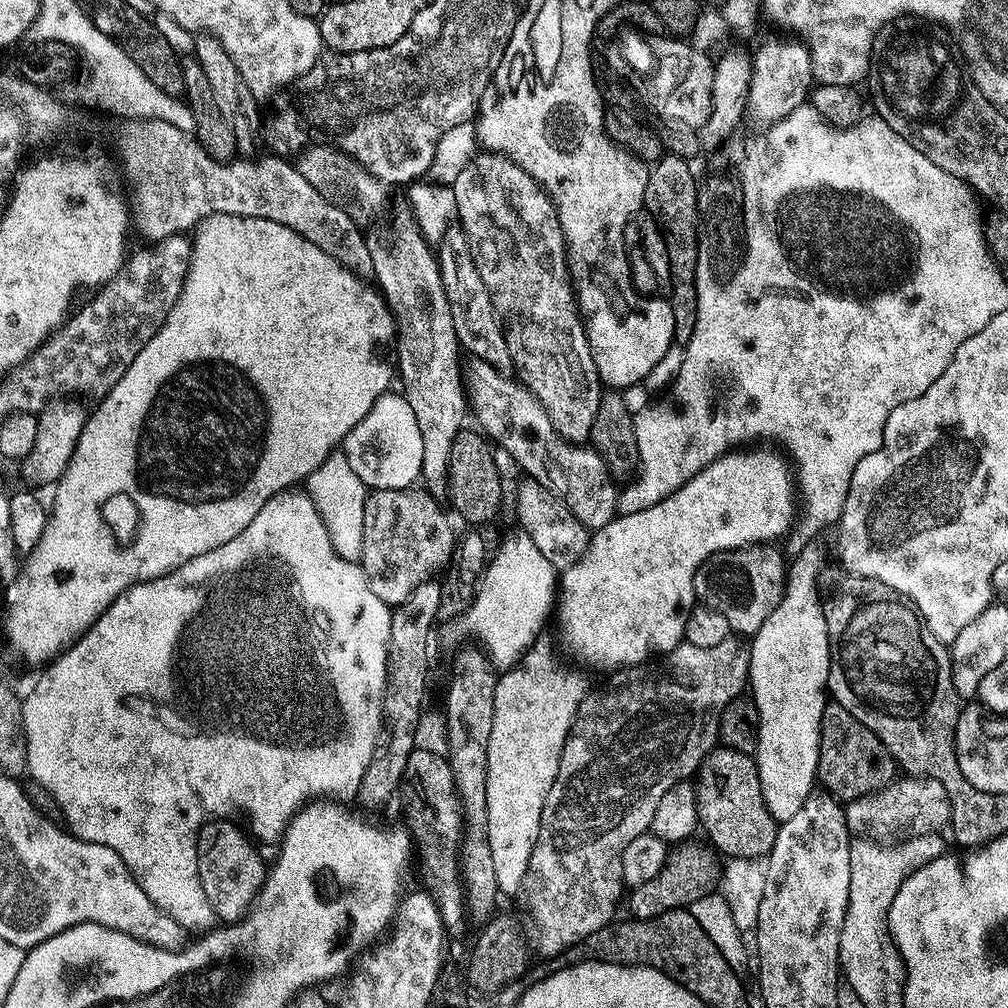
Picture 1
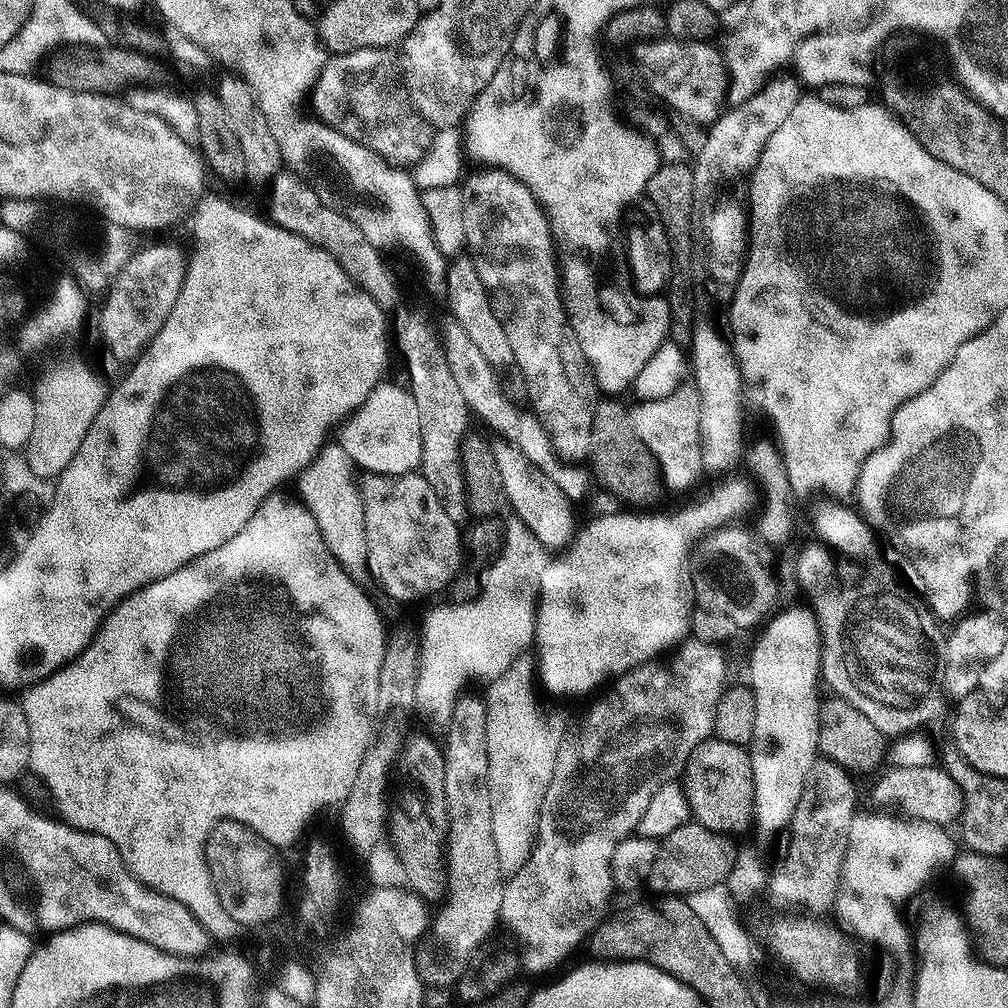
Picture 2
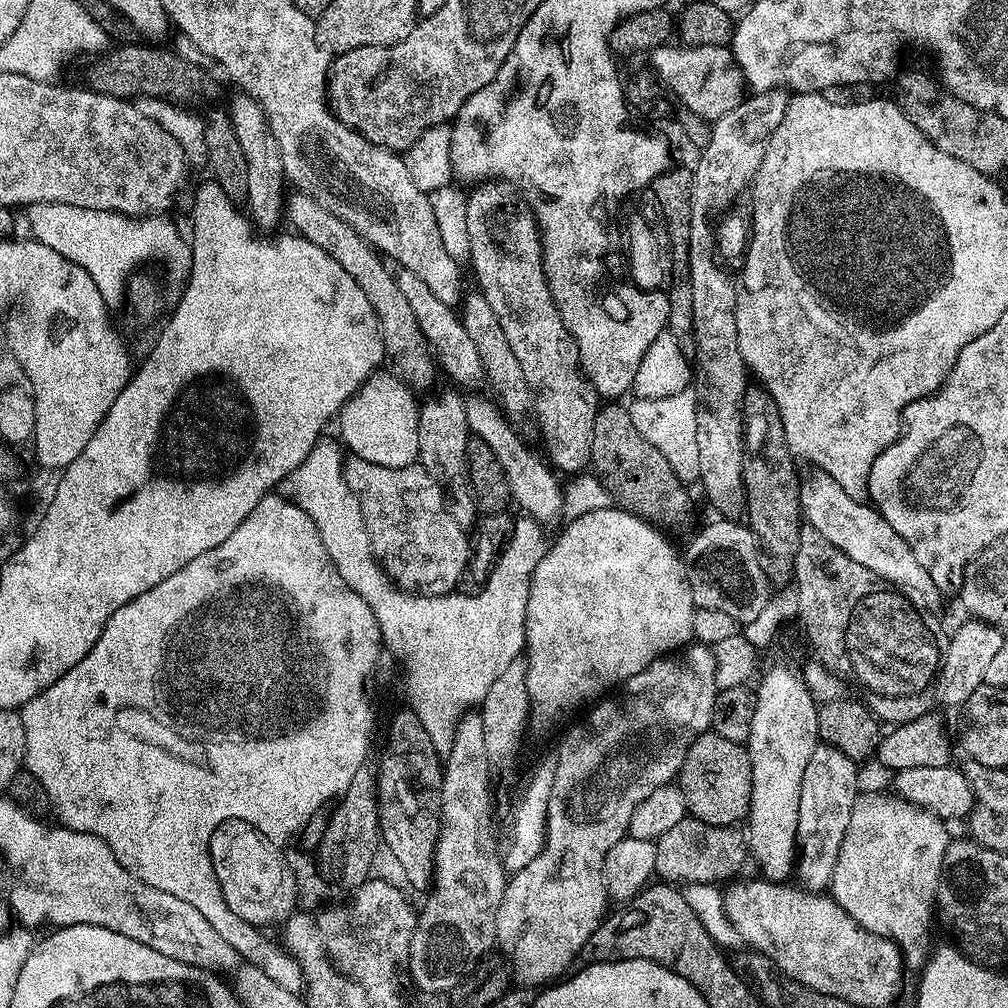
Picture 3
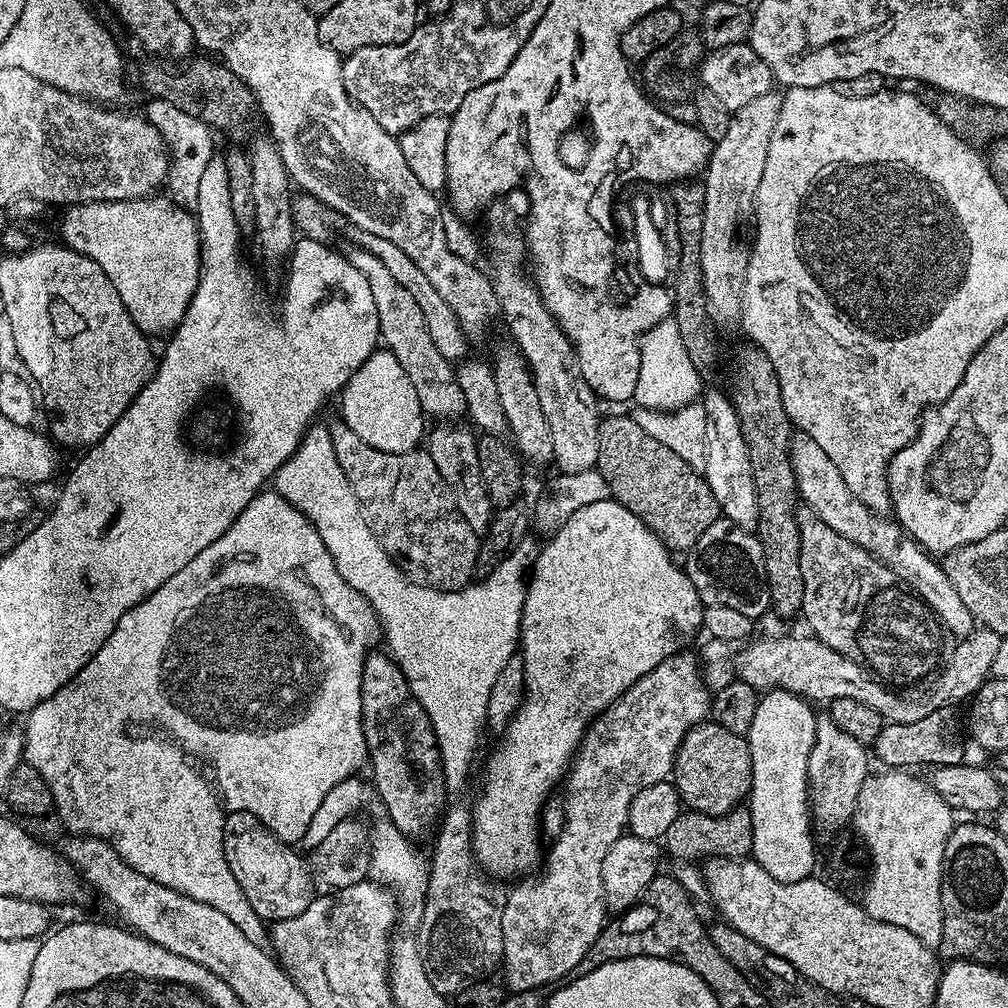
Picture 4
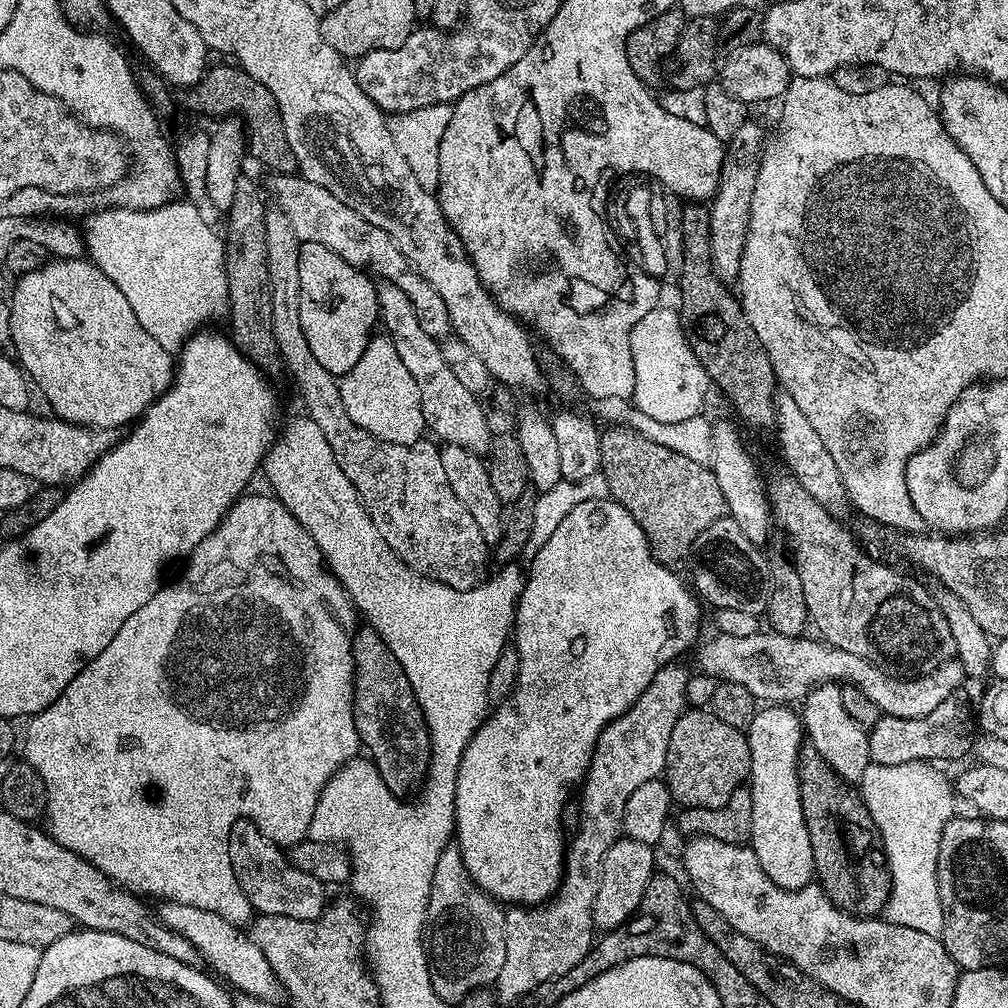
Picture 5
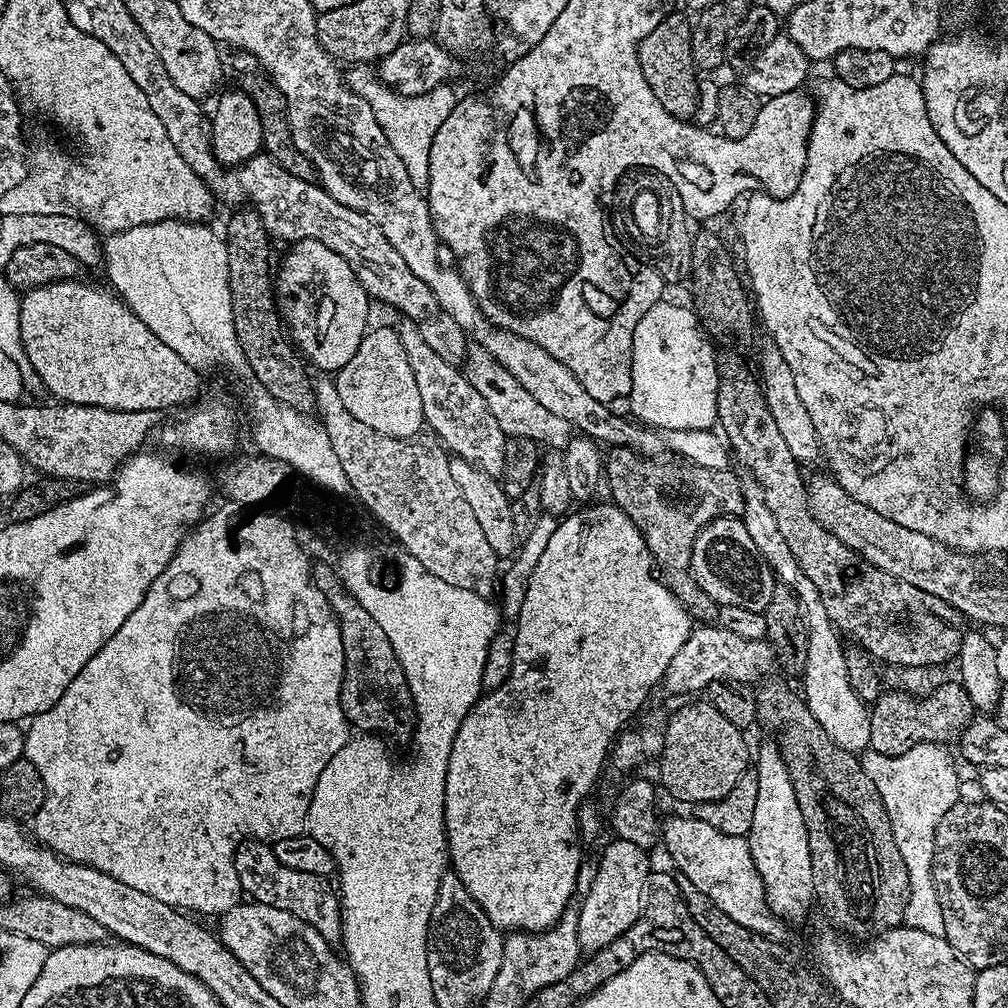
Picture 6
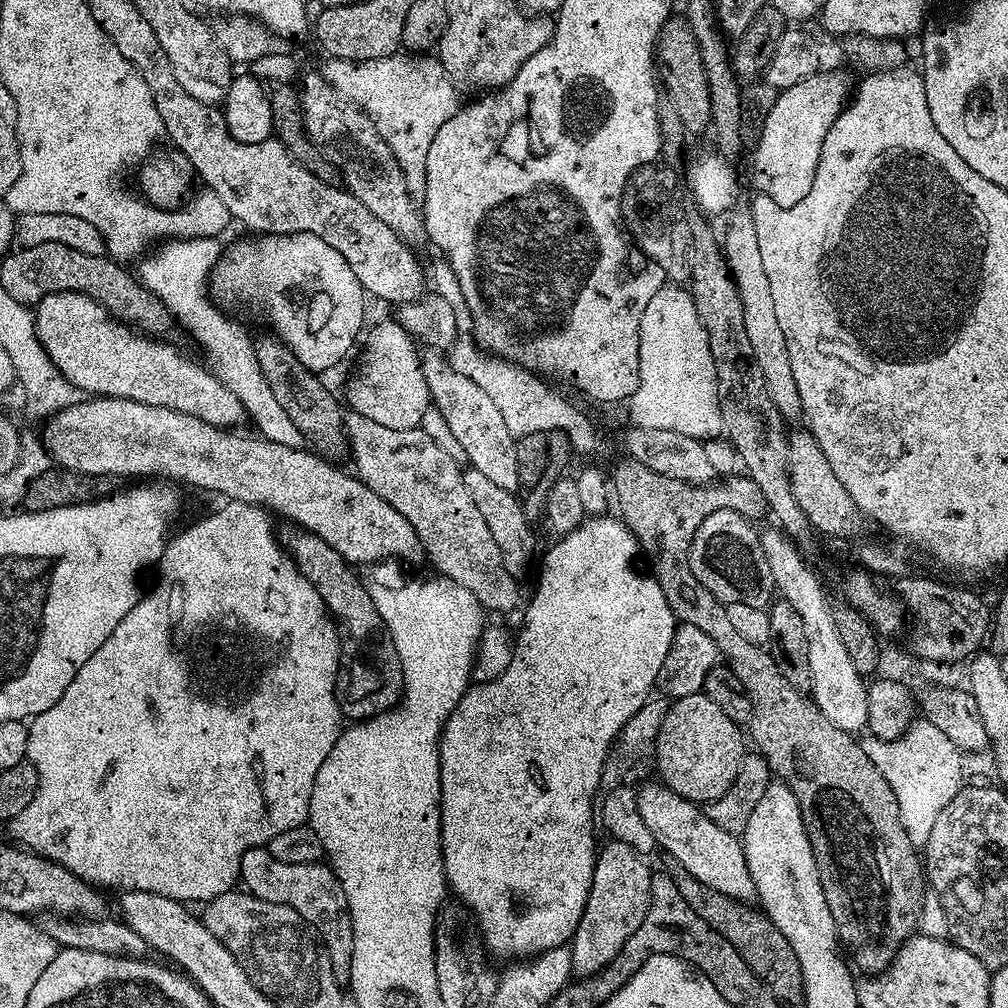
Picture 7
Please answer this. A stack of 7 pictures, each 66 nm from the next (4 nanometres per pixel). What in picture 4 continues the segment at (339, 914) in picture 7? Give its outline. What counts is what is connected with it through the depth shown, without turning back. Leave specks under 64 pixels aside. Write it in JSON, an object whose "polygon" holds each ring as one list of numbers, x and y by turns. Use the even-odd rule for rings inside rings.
{"polygon":[[234,813,226,818,224,857,228,869,261,921,294,918,313,902,314,881,302,856,292,851,296,850,272,836,250,813]]}

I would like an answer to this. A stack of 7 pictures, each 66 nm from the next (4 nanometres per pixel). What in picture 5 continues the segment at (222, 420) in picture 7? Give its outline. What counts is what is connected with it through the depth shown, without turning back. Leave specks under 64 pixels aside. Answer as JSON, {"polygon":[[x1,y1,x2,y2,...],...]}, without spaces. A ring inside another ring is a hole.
{"polygon":[[86,258,50,260,40,268,23,273,17,280,19,281,14,288,12,300,9,299,8,302,8,321,11,326,9,339,12,347,14,346,16,352,14,354,22,370,38,384,39,393,46,396,53,409,50,410,57,419,70,421,72,424,85,424,93,428,118,430,122,424,129,423,128,425,131,425,133,421,143,416,145,408,156,403,156,399,171,386,174,375,173,353,167,352,162,346,158,346,158,342,154,342,154,338,150,338,150,334,146,334,146,330,142,330,142,322,138,322,134,310,130,310,130,302,126,302,122,290,118,290,118,286,114,286,114,282,92,261]]}

